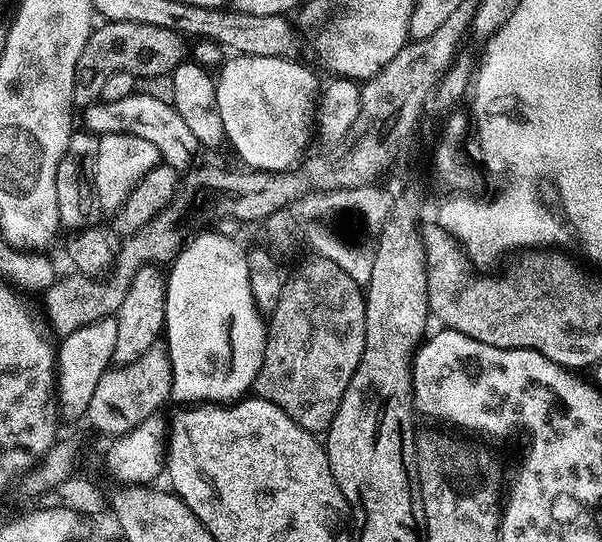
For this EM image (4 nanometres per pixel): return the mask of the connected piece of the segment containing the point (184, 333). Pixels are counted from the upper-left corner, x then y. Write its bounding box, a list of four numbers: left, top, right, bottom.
[162,234,267,404]

